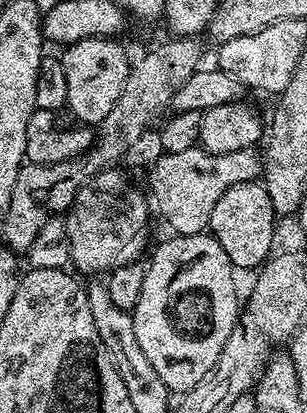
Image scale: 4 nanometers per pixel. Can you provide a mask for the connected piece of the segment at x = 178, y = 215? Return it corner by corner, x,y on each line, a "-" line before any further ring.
196,145
183,150
181,153
163,151
160,156
160,159
151,167
151,193
149,192
149,195
153,200
154,210
156,212
159,210
163,214
164,221
172,227
170,230
177,235
204,234
211,221
213,205
217,205
221,193
225,193
225,189
231,189
233,185
238,183
256,182
263,170
260,152
255,147
246,147
245,149
237,149
233,153
217,153
214,155

